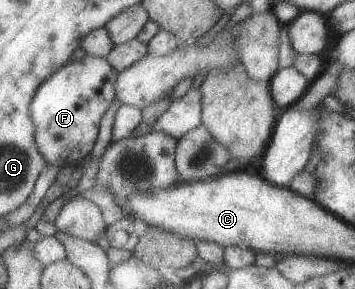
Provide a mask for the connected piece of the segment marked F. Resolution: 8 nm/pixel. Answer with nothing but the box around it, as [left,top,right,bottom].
[31,55,118,169]

